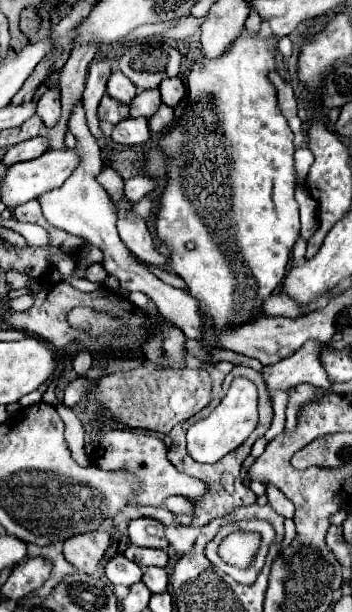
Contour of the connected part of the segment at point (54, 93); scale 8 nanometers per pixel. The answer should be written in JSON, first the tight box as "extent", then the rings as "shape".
{"extent":[37,89,61,127],"shape":[[[49,89],[39,99],[37,115],[41,117],[45,127],[53,127],[57,123],[57,119],[61,119],[61,93],[59,93],[59,89]]]}

